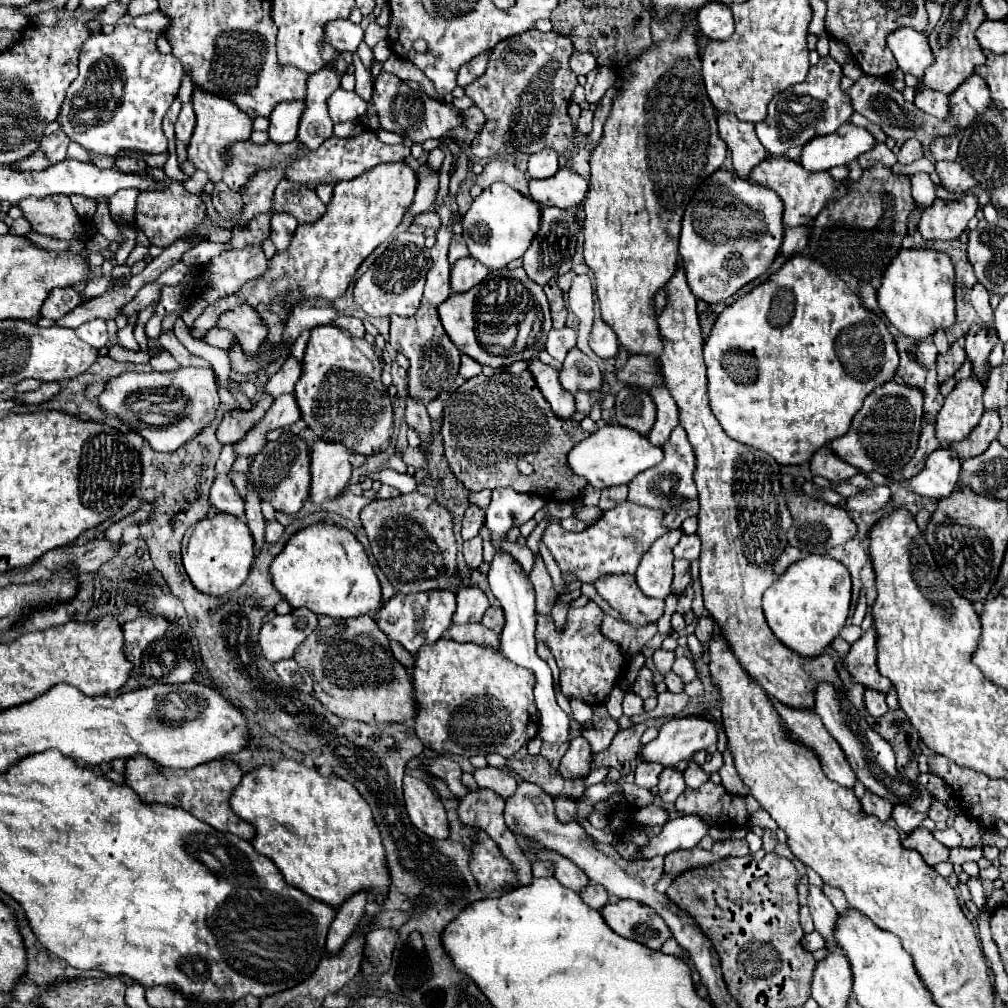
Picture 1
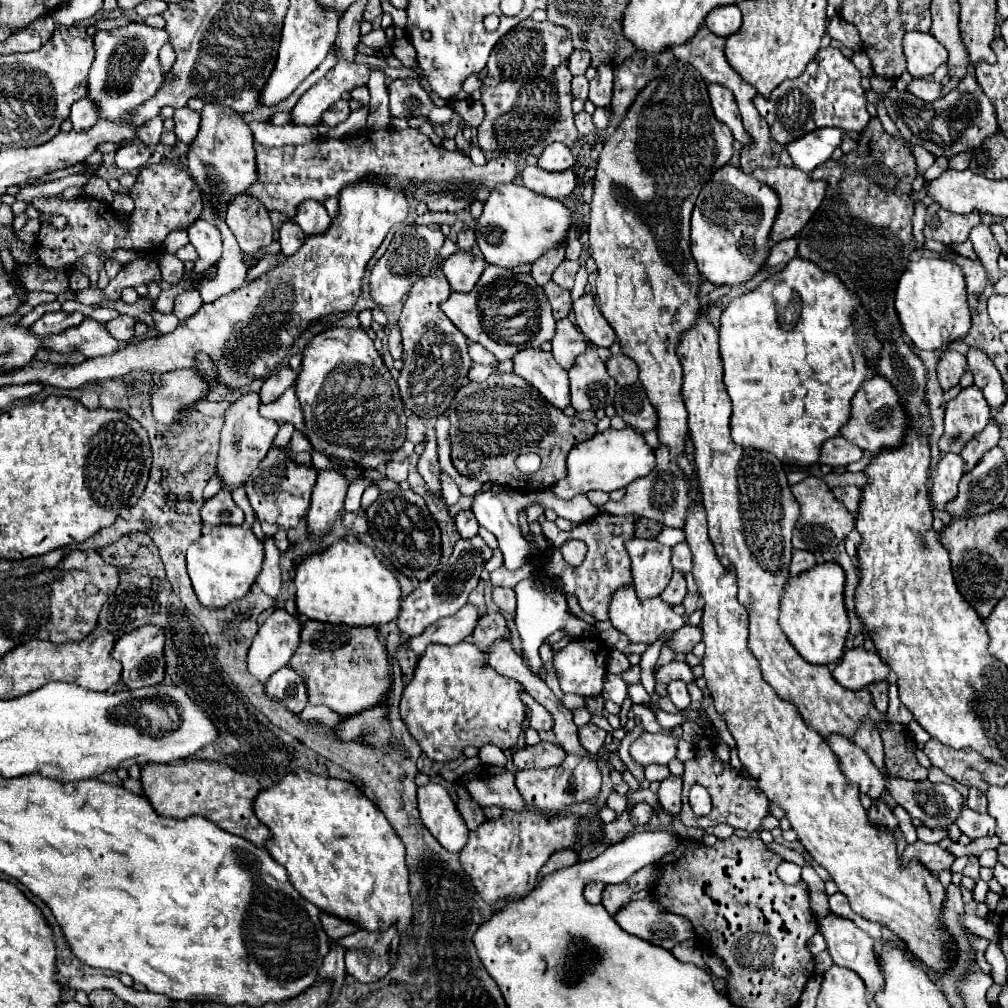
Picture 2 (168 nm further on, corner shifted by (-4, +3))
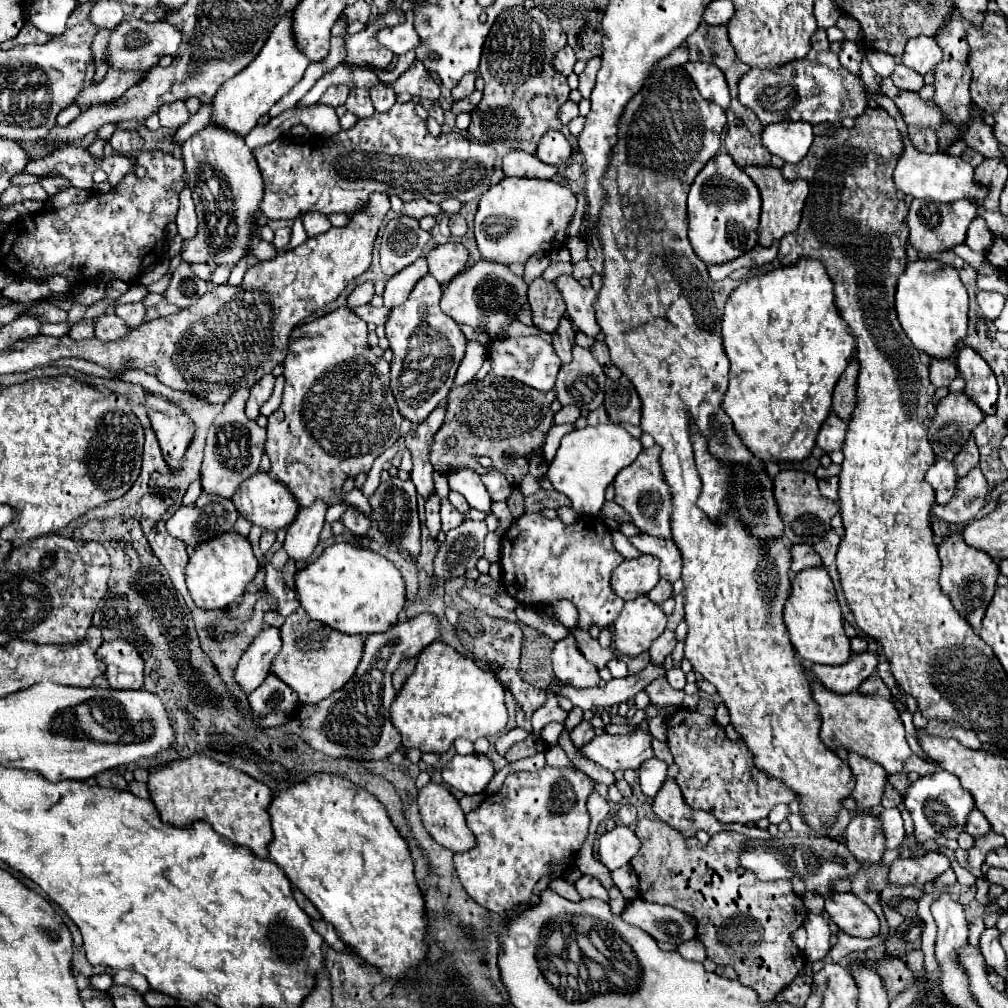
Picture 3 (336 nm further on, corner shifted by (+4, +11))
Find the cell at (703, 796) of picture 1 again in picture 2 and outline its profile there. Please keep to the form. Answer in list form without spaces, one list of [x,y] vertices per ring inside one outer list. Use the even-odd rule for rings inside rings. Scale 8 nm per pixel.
[[[700,735],[696,741],[694,741],[694,757],[684,761],[684,775],[682,775],[682,781],[684,781],[684,791],[682,791],[682,811],[680,811],[680,821],[686,825],[686,827],[700,827],[700,829],[710,829],[710,827],[716,827],[720,823],[728,823],[736,829],[746,829],[746,831],[756,831],[762,827],[762,819],[766,815],[770,815],[770,801],[768,797],[760,791],[758,783],[754,781],[754,777],[750,777],[748,773],[744,771],[738,771],[734,767],[730,767],[730,763],[724,763],[720,761],[720,757],[716,755],[716,739],[714,737],[708,737],[708,735]],[[698,783],[702,787],[708,789],[710,797],[712,797],[712,811],[710,815],[706,817],[698,817],[690,803],[688,803],[688,791],[690,787]]]

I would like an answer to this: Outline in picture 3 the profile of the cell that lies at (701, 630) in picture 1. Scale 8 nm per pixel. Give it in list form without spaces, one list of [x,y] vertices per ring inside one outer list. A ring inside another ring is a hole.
[[[664,631],[658,639],[654,639],[654,643],[652,643],[652,647],[650,647],[650,659],[656,663],[664,663],[664,659],[672,653],[672,649],[674,649],[674,645],[676,645],[676,635],[672,633],[672,631]]]

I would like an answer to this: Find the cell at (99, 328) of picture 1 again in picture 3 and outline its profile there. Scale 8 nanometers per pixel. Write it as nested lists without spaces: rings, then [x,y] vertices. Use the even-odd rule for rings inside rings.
[[[128,303],[128,305],[118,305],[114,315],[118,315],[132,329],[132,327],[138,327],[144,321],[146,309],[144,309],[142,303]]]

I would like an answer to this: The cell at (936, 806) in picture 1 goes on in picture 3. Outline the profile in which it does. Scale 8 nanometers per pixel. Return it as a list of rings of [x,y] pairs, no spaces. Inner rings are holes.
[[[972,809],[972,813],[968,815],[968,825],[964,825],[964,831],[972,837],[978,837],[978,835],[986,835],[990,831],[990,825],[980,811]]]

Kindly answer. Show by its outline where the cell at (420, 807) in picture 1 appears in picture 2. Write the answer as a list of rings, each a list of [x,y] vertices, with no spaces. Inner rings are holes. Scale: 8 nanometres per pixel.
[[[436,783],[418,789],[418,809],[424,827],[450,853],[460,853],[468,843],[468,827],[450,793]]]

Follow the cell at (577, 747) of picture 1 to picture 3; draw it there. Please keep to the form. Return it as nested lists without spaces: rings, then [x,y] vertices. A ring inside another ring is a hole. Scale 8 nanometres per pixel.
[[[544,765],[540,771],[534,773],[512,771],[496,797],[486,797],[480,807],[466,815],[468,829],[476,837],[476,847],[466,853],[454,853],[454,867],[466,893],[478,905],[498,915],[508,913],[518,905],[528,905],[532,897],[532,887],[544,873],[548,873],[552,861],[572,859],[578,853],[580,845],[586,841],[590,825],[586,799],[592,791],[594,781],[584,771],[574,767]]]

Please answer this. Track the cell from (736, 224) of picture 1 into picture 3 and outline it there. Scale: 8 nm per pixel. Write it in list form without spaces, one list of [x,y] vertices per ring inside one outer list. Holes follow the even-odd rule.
[[[726,153],[714,155],[696,175],[688,193],[688,237],[696,255],[706,265],[720,265],[748,253],[758,243],[758,219],[760,193],[756,183],[734,165],[732,157]]]

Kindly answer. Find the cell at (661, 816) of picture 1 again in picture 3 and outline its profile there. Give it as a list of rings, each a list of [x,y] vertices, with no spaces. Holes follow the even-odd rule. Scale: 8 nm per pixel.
[[[622,805],[616,813],[616,825],[632,827],[636,821],[636,807],[634,805]]]

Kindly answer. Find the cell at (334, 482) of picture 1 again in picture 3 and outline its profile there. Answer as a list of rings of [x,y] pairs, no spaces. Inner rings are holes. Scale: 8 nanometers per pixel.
[[[316,501],[316,505],[310,505],[308,509],[298,511],[284,541],[284,549],[292,559],[306,559],[312,555],[324,525],[326,509],[328,505],[324,505],[322,501]]]

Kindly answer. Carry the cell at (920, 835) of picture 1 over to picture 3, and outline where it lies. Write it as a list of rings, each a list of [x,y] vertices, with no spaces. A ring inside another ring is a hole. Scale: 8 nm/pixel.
[[[926,853],[922,857],[896,859],[890,865],[890,881],[894,885],[916,885],[922,887],[928,881],[934,881],[950,867],[950,859],[942,853]]]

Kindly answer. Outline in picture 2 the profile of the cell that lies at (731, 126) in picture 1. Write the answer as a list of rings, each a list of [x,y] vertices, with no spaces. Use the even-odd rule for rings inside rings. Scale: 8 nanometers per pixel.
[[[708,83],[708,95],[710,95],[710,101],[712,101],[712,109],[714,109],[716,119],[718,121],[724,121],[730,127],[734,139],[740,141],[742,145],[746,145],[746,141],[750,141],[750,137],[748,137],[746,129],[742,127],[734,93],[728,87],[724,87],[724,85]]]

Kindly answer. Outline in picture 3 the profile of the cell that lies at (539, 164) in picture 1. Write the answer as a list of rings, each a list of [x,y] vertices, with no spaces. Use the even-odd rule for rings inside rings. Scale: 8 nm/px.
[[[560,131],[544,133],[536,149],[536,157],[548,165],[564,165],[568,163],[570,155],[572,155],[572,147]]]

